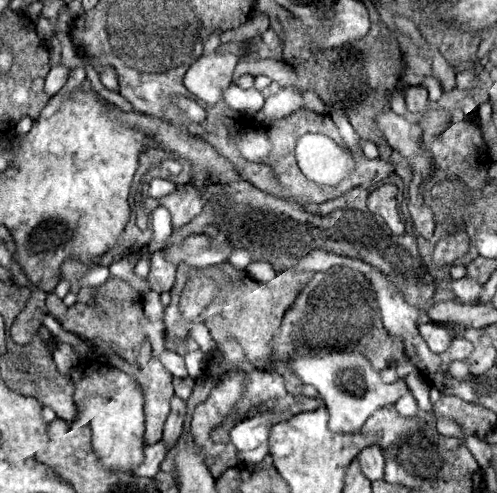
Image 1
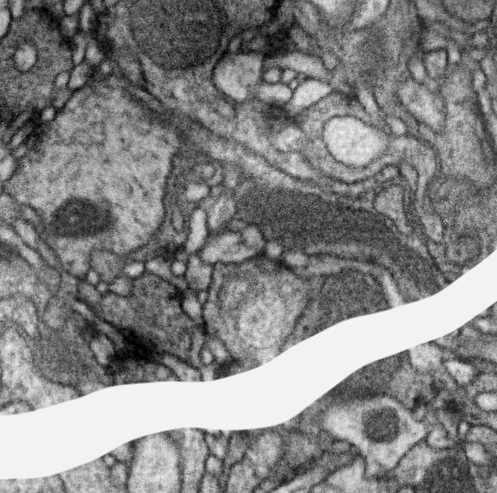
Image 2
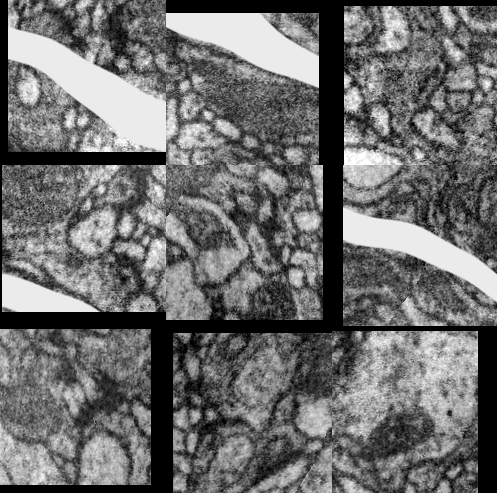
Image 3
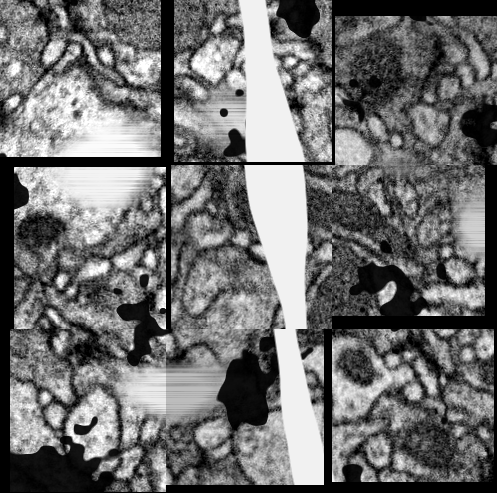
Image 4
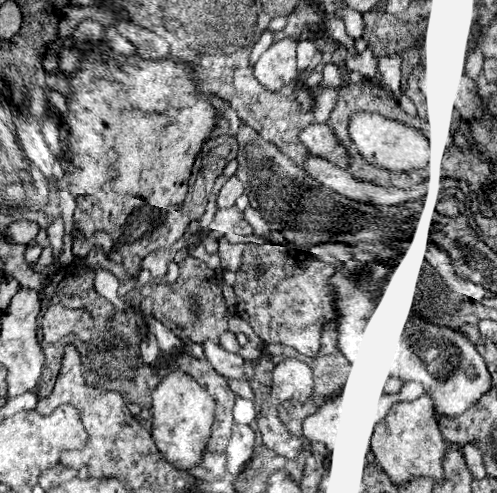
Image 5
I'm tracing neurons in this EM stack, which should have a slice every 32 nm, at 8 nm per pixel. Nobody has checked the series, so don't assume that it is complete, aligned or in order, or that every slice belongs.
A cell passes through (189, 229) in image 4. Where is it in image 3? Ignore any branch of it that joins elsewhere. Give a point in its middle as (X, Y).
(198, 134)

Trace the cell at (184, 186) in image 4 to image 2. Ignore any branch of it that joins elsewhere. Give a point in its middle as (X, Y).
(221, 211)

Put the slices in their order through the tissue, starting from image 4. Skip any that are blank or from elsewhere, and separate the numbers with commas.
4, 1, 2, 3, 5

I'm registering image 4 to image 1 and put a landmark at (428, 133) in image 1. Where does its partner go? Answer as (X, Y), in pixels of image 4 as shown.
(454, 121)

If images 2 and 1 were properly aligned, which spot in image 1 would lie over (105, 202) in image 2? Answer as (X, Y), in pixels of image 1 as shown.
(75, 213)

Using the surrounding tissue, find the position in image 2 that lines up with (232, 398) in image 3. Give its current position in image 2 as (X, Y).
(238, 340)

